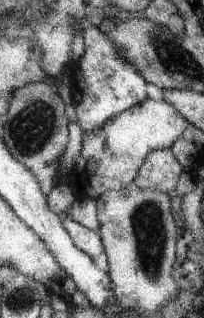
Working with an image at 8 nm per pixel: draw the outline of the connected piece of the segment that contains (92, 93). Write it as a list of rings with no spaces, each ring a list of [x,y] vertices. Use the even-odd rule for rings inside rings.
[[[85,17],[79,29],[85,41],[85,50],[75,64],[71,88],[72,104],[81,129],[86,133],[100,132],[112,117],[148,99],[148,82],[129,61],[125,60],[121,50],[109,41],[109,37],[101,32],[94,18]]]

